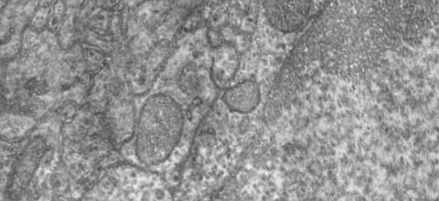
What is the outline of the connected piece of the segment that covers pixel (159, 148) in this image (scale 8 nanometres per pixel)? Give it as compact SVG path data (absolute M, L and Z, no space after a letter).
M203 23L194 30L181 30L171 43L171 53L157 74L151 88L146 93L133 97L133 134L121 145L115 146L121 154L123 162L162 175L165 172L180 169L189 156L195 133L220 90L212 78L213 46L208 39L209 29L209 26Z

